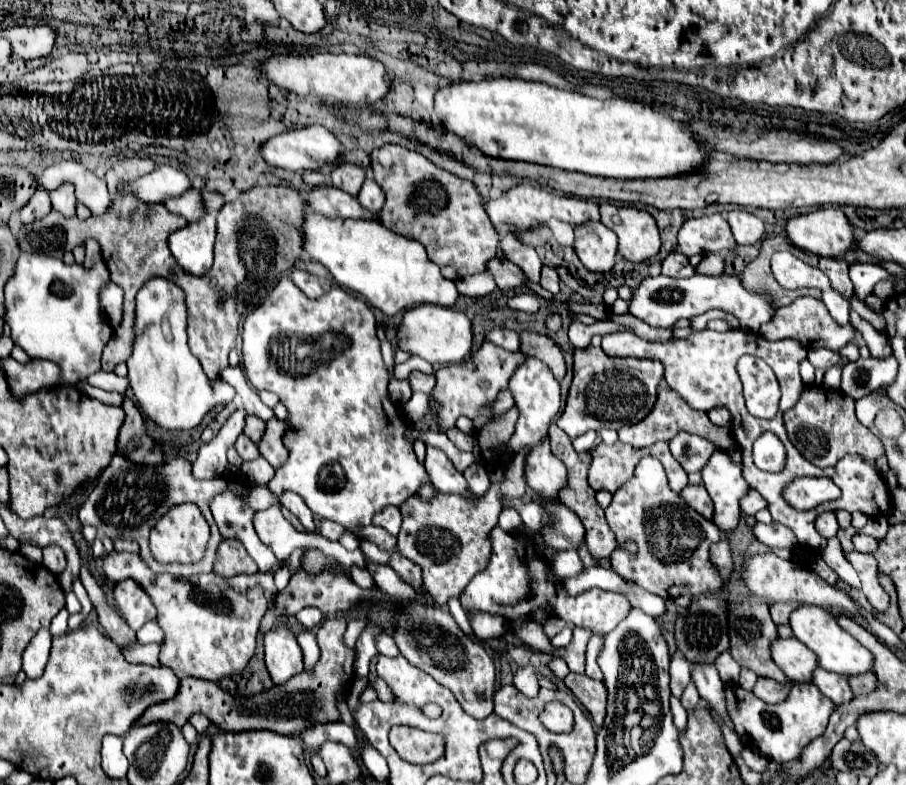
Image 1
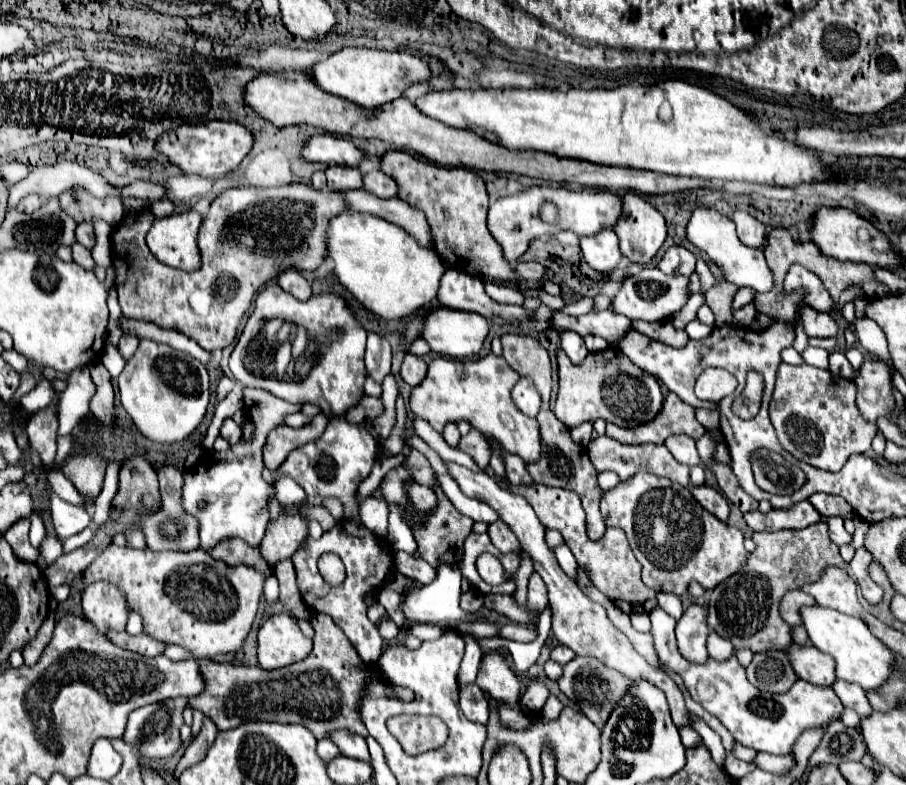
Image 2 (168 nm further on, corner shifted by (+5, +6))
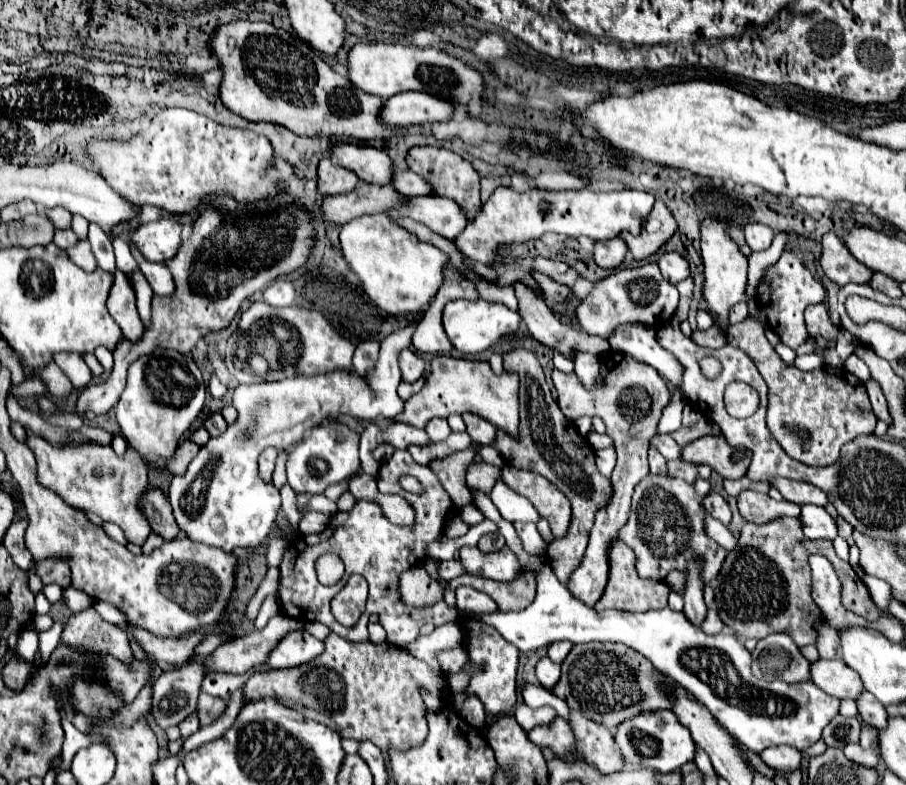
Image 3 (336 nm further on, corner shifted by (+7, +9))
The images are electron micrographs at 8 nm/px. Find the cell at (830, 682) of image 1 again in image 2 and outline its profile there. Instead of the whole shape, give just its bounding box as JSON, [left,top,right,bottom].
[833,680,873,718]

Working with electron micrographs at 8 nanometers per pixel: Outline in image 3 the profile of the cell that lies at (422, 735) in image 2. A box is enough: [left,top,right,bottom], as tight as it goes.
[241,631,450,751]

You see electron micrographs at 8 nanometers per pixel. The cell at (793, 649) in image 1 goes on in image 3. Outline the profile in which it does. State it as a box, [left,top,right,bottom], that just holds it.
[811,659,863,699]

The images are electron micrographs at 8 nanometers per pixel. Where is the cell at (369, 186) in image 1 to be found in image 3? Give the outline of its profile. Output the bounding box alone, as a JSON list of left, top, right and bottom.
[391,171,431,195]

